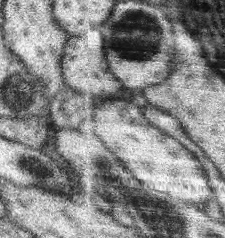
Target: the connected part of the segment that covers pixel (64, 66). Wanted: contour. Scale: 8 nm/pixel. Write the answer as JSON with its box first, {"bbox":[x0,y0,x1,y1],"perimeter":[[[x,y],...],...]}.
{"bbox":[61,27,126,97],"perimeter":[[[101,27],[95,32],[82,33],[70,36],[65,41],[65,51],[61,55],[61,74],[65,78],[68,88],[81,95],[96,95],[98,97],[117,97],[126,85],[115,74],[109,65],[108,51],[106,48],[105,34]]]}

